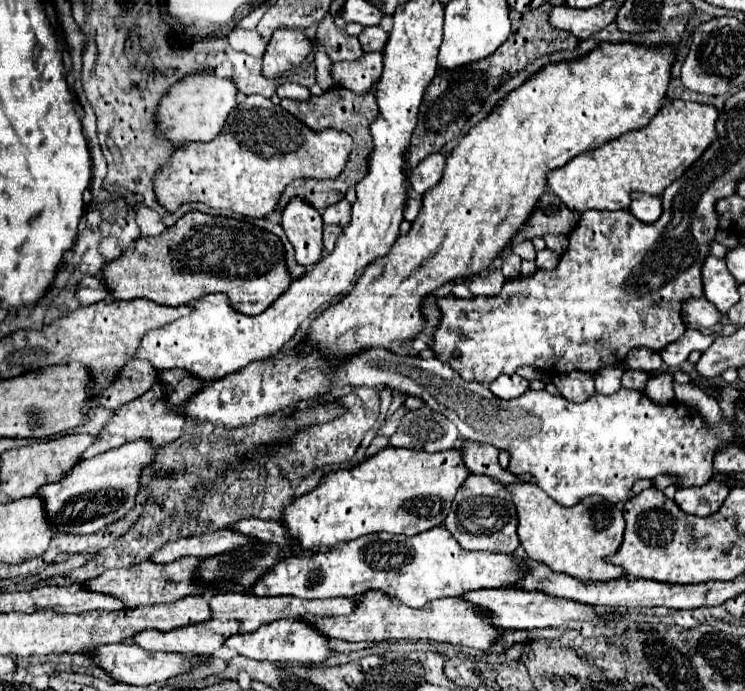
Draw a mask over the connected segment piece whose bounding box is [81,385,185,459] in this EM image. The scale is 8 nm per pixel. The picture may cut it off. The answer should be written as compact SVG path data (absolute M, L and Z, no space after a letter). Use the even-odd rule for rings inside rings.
M155 385L151 387L147 393L143 393L141 397L133 399L131 403L121 405L119 409L113 411L111 419L107 421L105 429L97 435L97 439L93 441L93 445L81 455L81 459L89 459L95 455L101 455L105 451L117 449L125 443L133 443L133 441L149 441L153 447L161 447L171 443L173 439L177 439L181 435L181 429L185 425L185 419L173 413L175 407L167 407L163 403L163 385Z

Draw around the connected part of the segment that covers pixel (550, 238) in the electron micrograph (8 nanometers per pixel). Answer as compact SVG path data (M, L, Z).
M547 233L543 239L545 239L547 247L555 253L563 253L567 249L567 235L549 235Z

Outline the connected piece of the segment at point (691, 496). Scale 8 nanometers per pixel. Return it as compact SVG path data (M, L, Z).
M709 481L703 487L677 491L675 493L675 503L685 513L691 513L691 515L697 515L697 517L709 517L723 505L727 495L729 495L727 485Z

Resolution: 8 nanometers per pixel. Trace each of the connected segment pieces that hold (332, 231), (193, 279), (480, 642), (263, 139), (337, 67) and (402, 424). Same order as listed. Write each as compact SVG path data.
M325 225L325 227L323 227L323 245L325 245L325 253L329 253L329 251L333 249L335 239L339 237L339 233L341 233L341 227L337 227L337 225Z
M199 211L185 213L175 225L157 237L139 237L135 249L123 251L117 259L101 269L101 281L113 289L113 299L151 299L159 305L187 305L209 293L225 293L237 313L259 315L263 313L293 281L285 269L285 251L273 233L251 225L249 221L213 217Z
M369 591L357 599L357 609L345 617L313 617L307 619L317 631L325 633L329 639L341 641L385 641L385 639L431 639L431 641L449 641L455 645L487 649L499 637L499 629L491 625L489 617L477 615L469 603L459 597L437 599L425 605L423 609L411 609L401 601L385 595L383 591Z
M261 95L245 97L229 113L229 117L231 119L227 119L225 129L213 141L189 143L179 147L171 155L169 165L165 165L153 177L153 191L157 195L157 201L169 213L177 211L183 203L199 201L213 209L231 209L243 217L267 217L277 209L279 195L293 179L333 179L343 171L345 161L351 153L351 137L347 133L339 133L333 129L315 133L309 127L305 127L299 119L295 119L291 113L283 111L279 105L273 105L269 99Z
M365 53L357 61L333 63L331 75L335 85L341 85L351 93L365 95L379 81L381 69L383 69L383 53Z
M425 405L417 411L407 411L401 417L397 431L389 437L389 445L437 453L453 449L457 439L459 433L455 425Z

